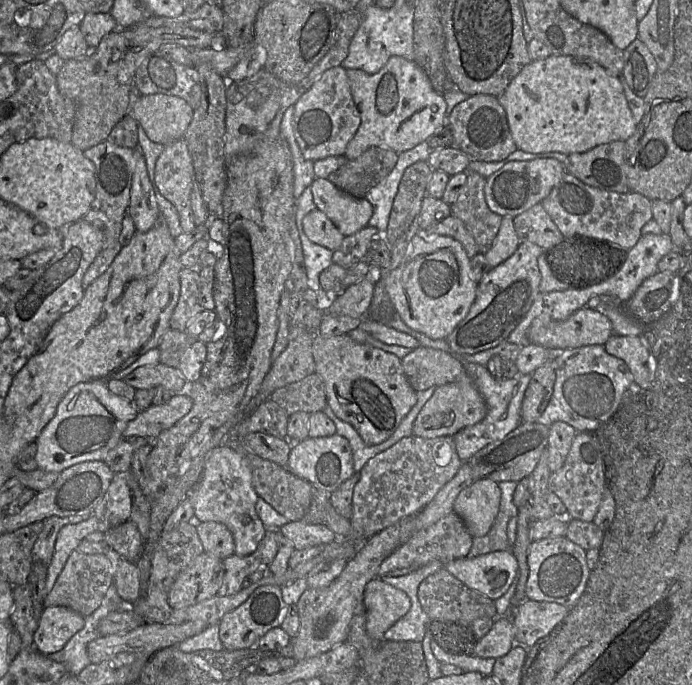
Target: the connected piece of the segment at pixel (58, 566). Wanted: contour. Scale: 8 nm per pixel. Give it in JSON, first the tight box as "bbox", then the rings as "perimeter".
{"bbox":[45,515,101,593],"perimeter":[[[92,515],[87,520],[62,527],[57,535],[53,557],[48,565],[45,582],[46,593],[53,588],[70,554],[79,543],[93,532],[101,530],[101,523]]]}

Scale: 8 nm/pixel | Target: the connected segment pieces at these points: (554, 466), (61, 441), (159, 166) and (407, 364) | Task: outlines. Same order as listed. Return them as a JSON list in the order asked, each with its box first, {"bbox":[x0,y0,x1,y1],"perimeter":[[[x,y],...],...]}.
[{"bbox":[546,421,577,472],"perimeter":[[[557,421],[549,426],[549,437],[546,449],[548,450],[548,467],[555,472],[559,470],[569,453],[577,431],[569,424]]]},{"bbox":[36,382,139,473],"perimeter":[[[79,382],[71,387],[57,406],[53,418],[36,440],[37,468],[61,473],[86,461],[104,461],[123,437],[128,424],[139,410],[129,401],[111,392],[106,382]]]},{"bbox":[155,138,195,232],"perimeter":[[[185,138],[165,145],[155,163],[155,185],[160,193],[177,209],[183,232],[195,228],[191,193],[195,171]]]},{"bbox":[401,346,467,391],"perimeter":[[[418,346],[401,359],[408,382],[415,391],[459,381],[467,376],[454,355],[430,347]]]}]

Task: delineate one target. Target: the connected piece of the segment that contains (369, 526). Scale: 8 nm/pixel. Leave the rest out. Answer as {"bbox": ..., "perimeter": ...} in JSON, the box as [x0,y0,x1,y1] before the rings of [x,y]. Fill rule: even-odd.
{"bbox":[346,436,462,543],"perimeter":[[[452,436],[436,438],[404,437],[390,448],[376,454],[362,467],[360,479],[354,486],[352,517],[350,518],[353,534],[352,537],[346,539],[363,543],[377,532],[416,514],[454,477],[462,462],[456,452]]]}

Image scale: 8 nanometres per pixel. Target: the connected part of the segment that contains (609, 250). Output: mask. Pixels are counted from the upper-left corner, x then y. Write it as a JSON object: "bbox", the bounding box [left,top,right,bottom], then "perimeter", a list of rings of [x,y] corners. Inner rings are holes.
{"bbox":[545,236,627,289],"perimeter":[[[588,236],[565,237],[558,245],[545,251],[553,276],[569,288],[584,289],[614,276],[627,258],[627,250],[608,240]]]}

